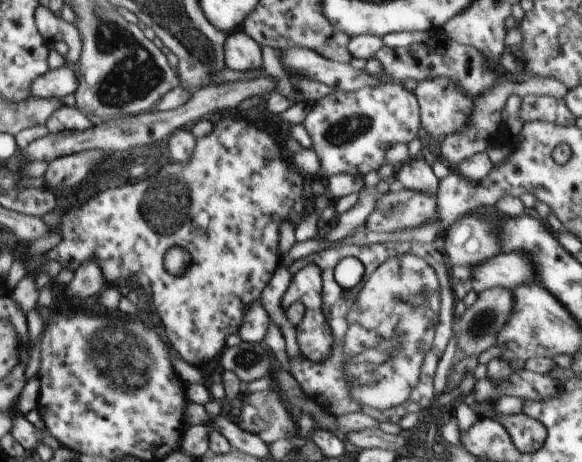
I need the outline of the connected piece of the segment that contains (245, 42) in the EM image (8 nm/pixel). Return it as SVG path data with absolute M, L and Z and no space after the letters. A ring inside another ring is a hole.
M245 31L228 34L226 40L226 67L245 72L262 66L261 46Z

